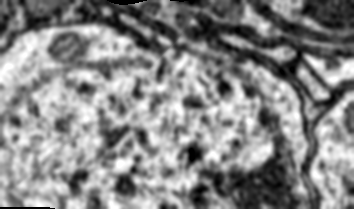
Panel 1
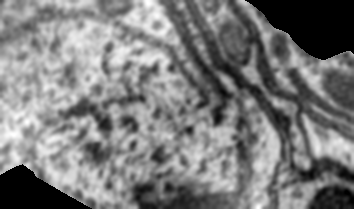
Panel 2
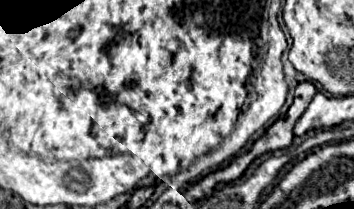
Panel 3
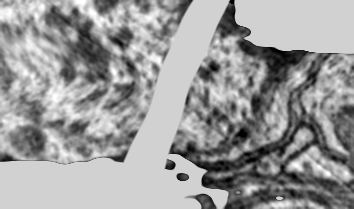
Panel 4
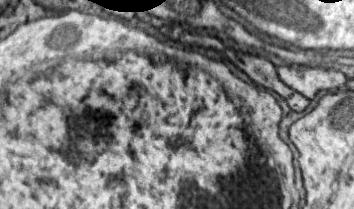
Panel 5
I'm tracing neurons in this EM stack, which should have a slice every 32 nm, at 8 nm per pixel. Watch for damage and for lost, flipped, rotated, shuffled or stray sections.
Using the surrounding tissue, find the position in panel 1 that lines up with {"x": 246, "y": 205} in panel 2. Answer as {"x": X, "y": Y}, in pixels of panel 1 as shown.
{"x": 290, "y": 159}

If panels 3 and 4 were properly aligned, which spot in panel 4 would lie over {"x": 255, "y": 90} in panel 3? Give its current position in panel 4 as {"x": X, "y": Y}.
{"x": 262, "y": 114}

